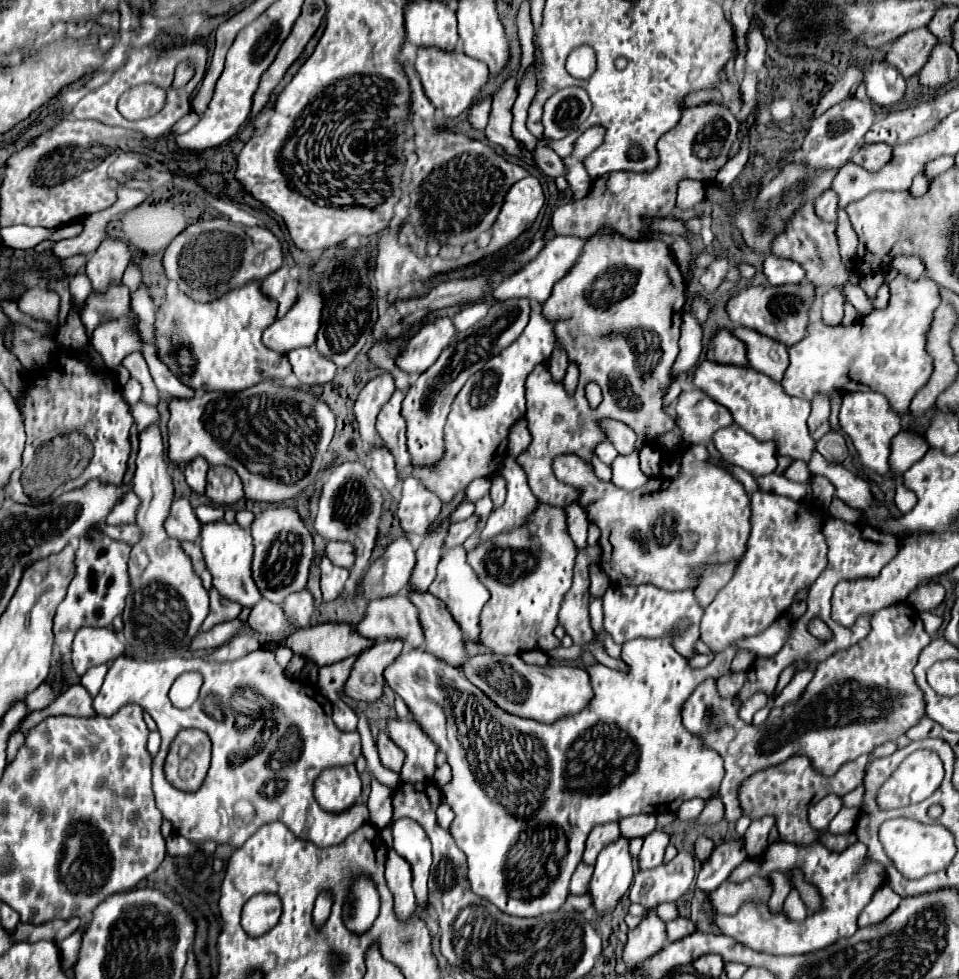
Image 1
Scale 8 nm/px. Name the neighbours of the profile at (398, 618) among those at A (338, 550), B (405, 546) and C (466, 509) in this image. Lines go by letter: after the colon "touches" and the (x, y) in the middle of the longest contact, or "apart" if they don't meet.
A: apart
B: touches (386, 596)
C: apart

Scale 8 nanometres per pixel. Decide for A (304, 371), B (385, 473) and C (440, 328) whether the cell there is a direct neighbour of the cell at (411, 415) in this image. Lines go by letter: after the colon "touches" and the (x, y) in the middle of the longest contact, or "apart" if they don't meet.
A: apart
B: apart
C: touches (439, 355)

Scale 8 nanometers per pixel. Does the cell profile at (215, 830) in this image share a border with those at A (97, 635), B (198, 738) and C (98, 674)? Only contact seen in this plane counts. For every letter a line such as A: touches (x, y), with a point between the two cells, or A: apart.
A: touches (115, 659)
B: touches (209, 763)
C: touches (102, 682)

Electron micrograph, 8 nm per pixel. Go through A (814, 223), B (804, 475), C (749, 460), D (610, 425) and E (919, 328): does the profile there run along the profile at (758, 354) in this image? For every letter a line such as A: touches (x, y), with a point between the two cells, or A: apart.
A: apart
B: apart
C: apart
D: apart
E: touches (788, 366)

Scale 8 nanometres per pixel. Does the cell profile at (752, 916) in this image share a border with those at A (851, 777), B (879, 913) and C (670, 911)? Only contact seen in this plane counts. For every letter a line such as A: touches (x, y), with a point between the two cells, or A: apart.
A: touches (797, 843)
B: touches (869, 900)
C: apart

